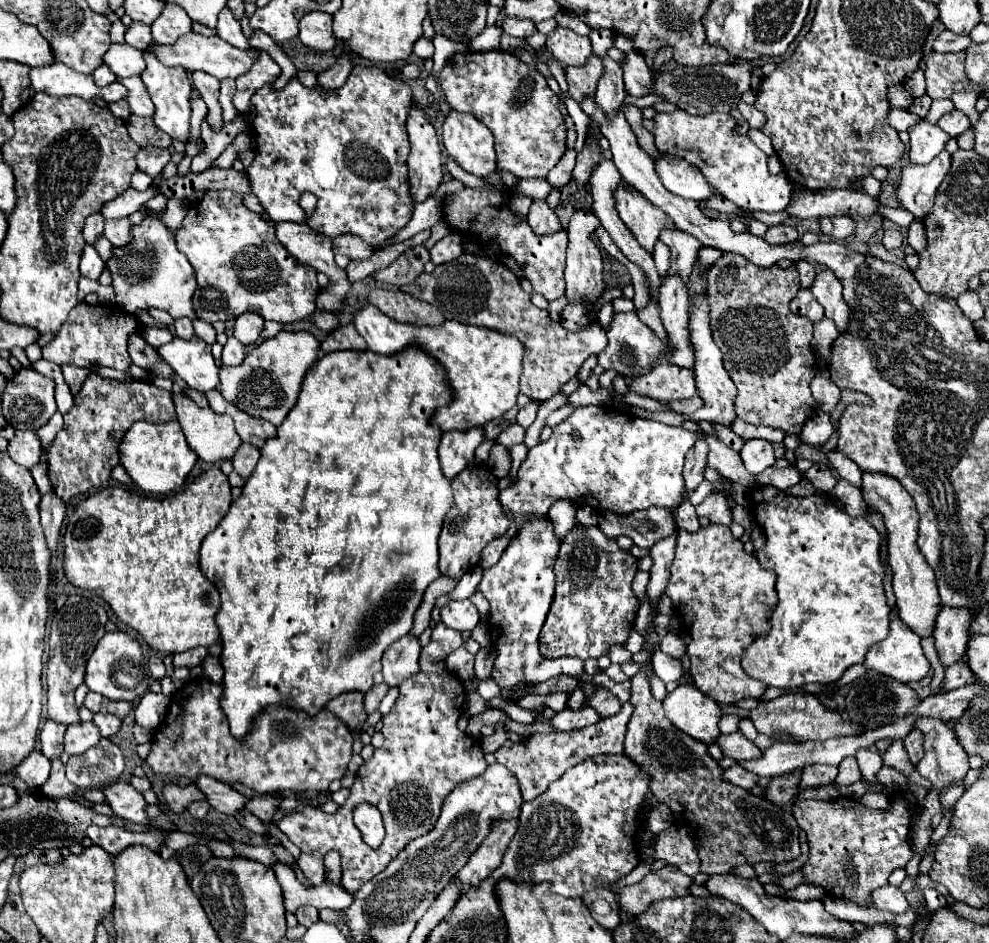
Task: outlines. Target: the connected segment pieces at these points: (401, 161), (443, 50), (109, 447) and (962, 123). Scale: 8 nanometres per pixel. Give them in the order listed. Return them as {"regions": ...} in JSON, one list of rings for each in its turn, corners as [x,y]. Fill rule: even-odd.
{"regions":[[[[355,66],[345,86],[333,92],[325,92],[319,86],[305,88],[297,78],[291,78],[283,90],[273,90],[271,86],[257,90],[251,98],[257,108],[251,128],[257,138],[257,158],[247,168],[247,174],[251,190],[267,210],[267,216],[275,222],[305,222],[327,238],[355,234],[369,246],[379,246],[389,240],[411,220],[413,214],[407,182],[409,138],[405,128],[411,100],[411,88],[403,80],[393,80],[375,66]],[[305,192],[311,192],[321,200],[311,216],[299,206],[299,198]]],[[[436,33],[432,39],[434,45],[433,74],[436,75],[443,69],[445,62],[459,52],[467,52],[468,47],[461,42],[453,42],[443,34]]],[[[87,376],[73,408],[65,416],[63,428],[47,448],[47,466],[53,490],[69,502],[77,494],[101,490],[111,478],[111,470],[119,462],[105,462],[119,458],[119,442],[133,422],[167,422],[175,420],[171,392],[161,390],[147,380],[111,380],[103,376]]],[[[953,110],[953,112],[949,112],[949,114],[943,114],[943,116],[939,118],[937,126],[939,126],[945,134],[949,134],[951,138],[957,138],[959,134],[963,134],[963,132],[971,126],[971,122],[969,122],[969,118],[967,118],[963,112]]]]}

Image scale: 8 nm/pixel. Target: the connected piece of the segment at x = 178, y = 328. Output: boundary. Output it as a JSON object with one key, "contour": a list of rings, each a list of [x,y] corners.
{"contour":[[[189,318],[177,320],[177,322],[175,322],[175,336],[177,336],[177,338],[185,338],[185,340],[189,340],[191,336],[195,336],[195,332],[193,332],[193,322],[191,322]]]}

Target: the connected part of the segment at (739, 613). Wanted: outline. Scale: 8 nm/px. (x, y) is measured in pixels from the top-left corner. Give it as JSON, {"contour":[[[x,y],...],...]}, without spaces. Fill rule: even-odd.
{"contour":[[[707,524],[695,534],[679,530],[675,560],[667,584],[667,596],[673,600],[673,610],[681,618],[685,632],[691,634],[691,642],[687,646],[691,658],[689,672],[697,690],[701,690],[705,696],[713,698],[719,704],[759,698],[767,690],[767,684],[757,682],[745,674],[745,670],[741,668],[741,654],[755,640],[757,634],[765,634],[769,630],[767,616],[773,610],[771,606],[775,606],[777,602],[775,572],[771,574],[771,570],[763,570],[755,554],[743,552],[743,544],[723,524]]]}

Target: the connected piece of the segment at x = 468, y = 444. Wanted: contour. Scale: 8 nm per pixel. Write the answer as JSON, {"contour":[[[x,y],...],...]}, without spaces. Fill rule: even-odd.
{"contour":[[[465,430],[465,432],[447,432],[441,436],[439,444],[439,462],[443,474],[453,480],[461,470],[473,466],[475,448],[483,442],[483,430]]]}

